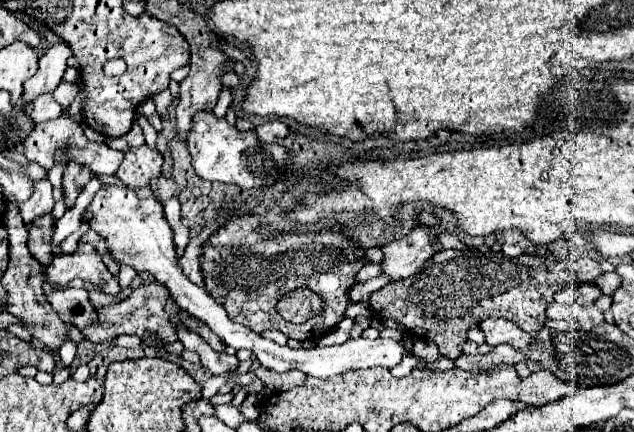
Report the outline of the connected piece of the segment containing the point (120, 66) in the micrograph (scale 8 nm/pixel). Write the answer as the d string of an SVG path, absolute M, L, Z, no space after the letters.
M114 59L106 62L104 65L104 73L107 76L119 76L126 70L126 63L122 59Z

